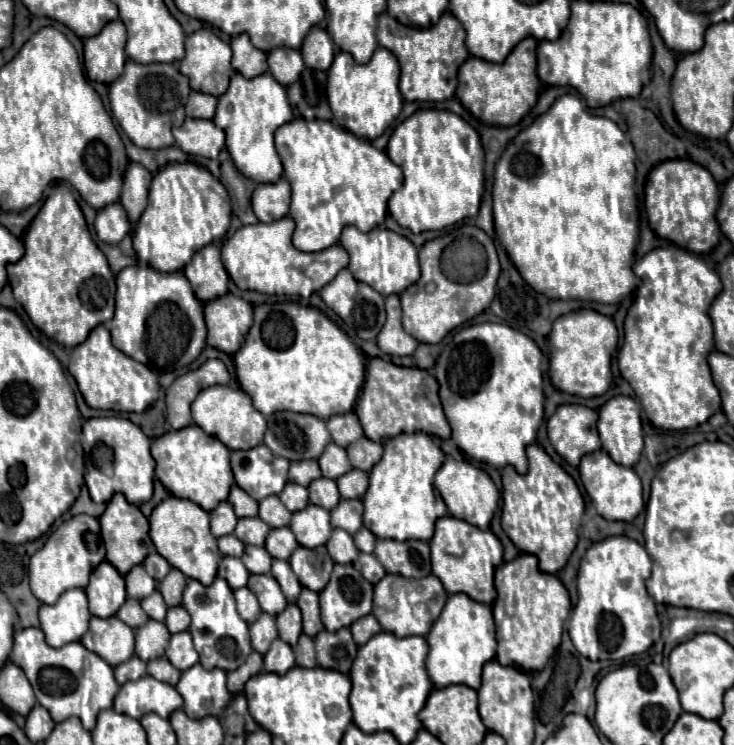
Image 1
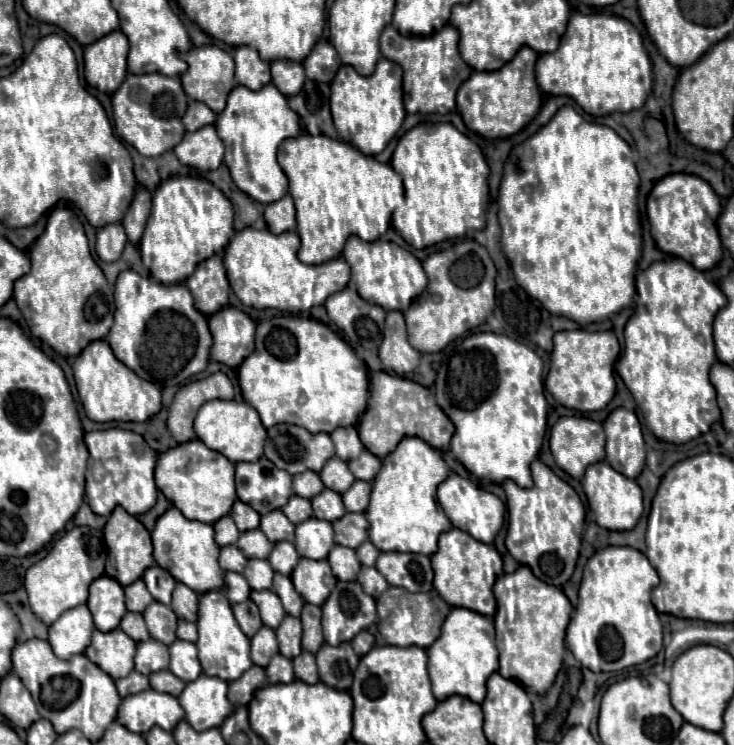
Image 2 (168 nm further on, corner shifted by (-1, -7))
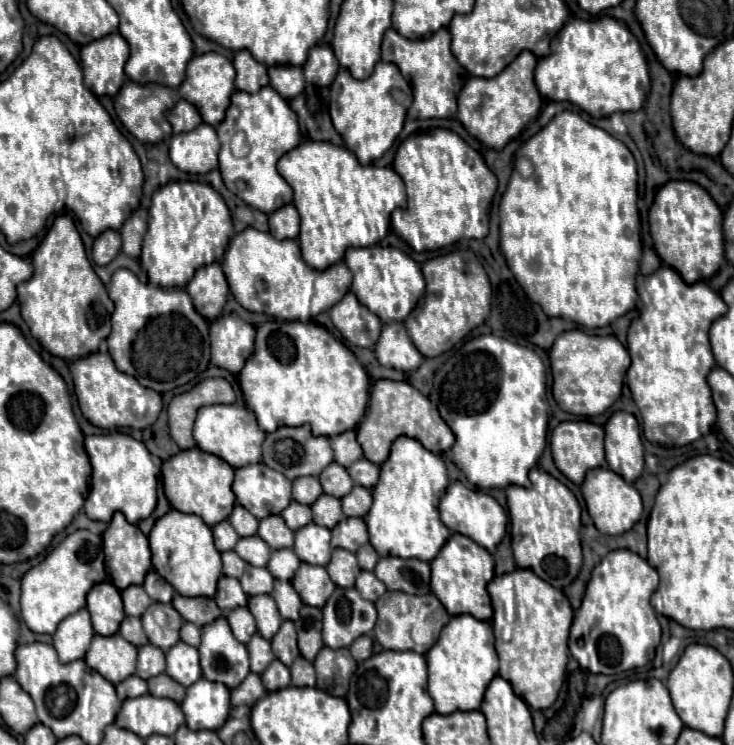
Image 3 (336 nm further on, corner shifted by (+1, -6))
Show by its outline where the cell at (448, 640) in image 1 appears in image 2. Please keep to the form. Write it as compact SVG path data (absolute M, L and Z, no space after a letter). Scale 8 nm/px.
M453 608L441 628L441 636L427 648L427 656L429 678L437 700L445 700L453 694L459 694L481 704L487 694L487 678L499 668L493 618L481 616L467 608Z

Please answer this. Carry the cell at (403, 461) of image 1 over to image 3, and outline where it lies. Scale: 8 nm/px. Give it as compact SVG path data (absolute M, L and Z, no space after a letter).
M399 437L389 459L381 465L379 483L371 489L373 505L365 517L371 545L381 557L399 555L403 559L423 559L431 561L443 543L449 539L451 531L439 517L439 497L447 489L447 469L439 455L427 451L417 439Z

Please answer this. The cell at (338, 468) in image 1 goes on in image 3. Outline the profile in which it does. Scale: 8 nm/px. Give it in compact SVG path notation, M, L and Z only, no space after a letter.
M329 463L323 473L319 475L321 487L327 495L333 495L337 499L345 497L353 489L353 479L347 475L345 467L339 467L339 463Z

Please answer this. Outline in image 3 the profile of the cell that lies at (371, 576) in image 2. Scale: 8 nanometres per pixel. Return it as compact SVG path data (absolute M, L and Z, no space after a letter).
M361 571L359 577L357 577L355 587L359 589L359 593L361 593L365 599L369 599L369 601L373 601L373 603L387 591L387 587L385 587L385 585L375 577L375 573L371 573L371 571Z

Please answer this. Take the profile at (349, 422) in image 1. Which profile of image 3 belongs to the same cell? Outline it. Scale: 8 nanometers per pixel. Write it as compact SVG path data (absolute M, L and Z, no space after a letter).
M345 431L345 433L339 433L335 437L329 439L331 441L331 447L335 451L335 461L343 467L349 467L351 463L355 463L357 459L363 457L363 451L355 439L355 431Z

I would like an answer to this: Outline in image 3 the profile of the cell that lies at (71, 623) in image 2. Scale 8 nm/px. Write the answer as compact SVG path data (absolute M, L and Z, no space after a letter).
M79 609L75 615L63 619L53 635L53 647L59 655L59 661L69 663L75 659L83 659L93 635L95 633L87 609Z

